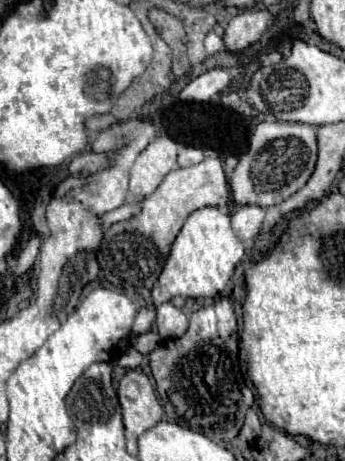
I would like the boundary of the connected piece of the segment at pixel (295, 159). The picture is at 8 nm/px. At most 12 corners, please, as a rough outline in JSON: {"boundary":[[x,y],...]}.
{"boundary":[[261,122],[229,180],[235,204],[275,206],[317,162],[317,128]]}

